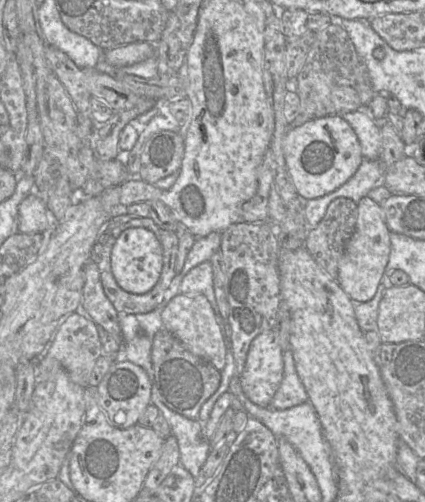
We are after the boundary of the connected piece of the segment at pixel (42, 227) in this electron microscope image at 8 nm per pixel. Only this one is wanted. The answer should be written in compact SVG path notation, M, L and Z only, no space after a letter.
M30 193L18 209L19 233L48 233L59 220L51 216L44 200L36 193Z

